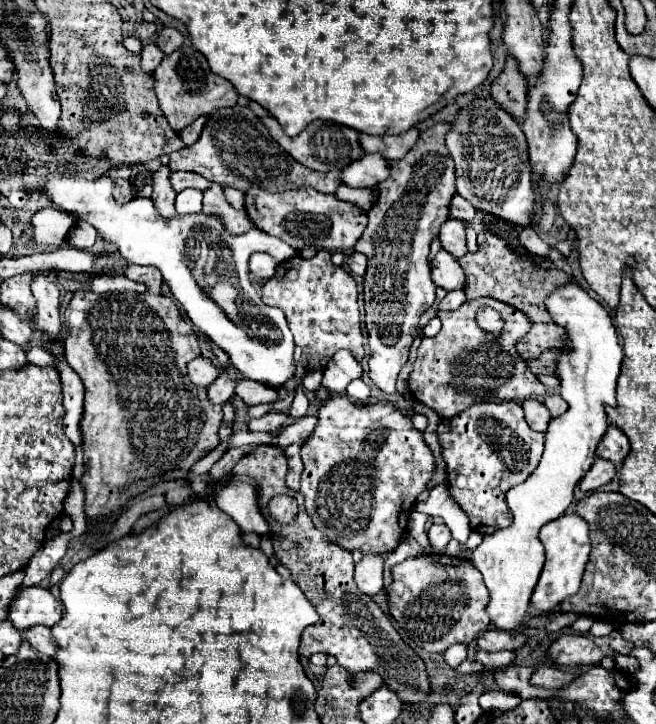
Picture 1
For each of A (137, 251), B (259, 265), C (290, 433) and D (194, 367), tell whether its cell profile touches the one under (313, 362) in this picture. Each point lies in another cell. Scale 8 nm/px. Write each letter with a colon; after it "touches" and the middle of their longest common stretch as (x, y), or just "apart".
A: touches (283, 315)
B: touches (272, 275)
C: apart
D: apart

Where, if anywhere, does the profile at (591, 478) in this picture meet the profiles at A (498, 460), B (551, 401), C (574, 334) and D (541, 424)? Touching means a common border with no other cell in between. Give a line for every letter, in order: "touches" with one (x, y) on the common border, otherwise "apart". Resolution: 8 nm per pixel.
A: apart
B: apart
C: touches (587, 470)
D: apart

